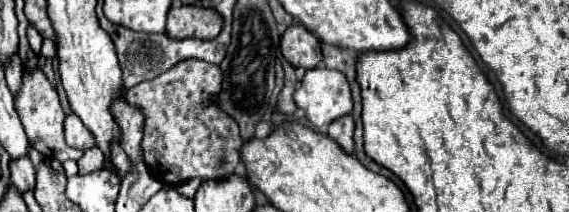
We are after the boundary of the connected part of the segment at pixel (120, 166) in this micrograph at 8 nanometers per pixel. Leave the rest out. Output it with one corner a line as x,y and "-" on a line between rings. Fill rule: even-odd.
115,142
115,144
111,146
111,150
113,150
113,152
111,152
111,160
113,160
113,164
117,164
117,169
119,170
117,174
123,177
129,171
131,162
122,149
121,144

